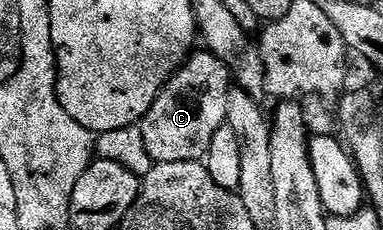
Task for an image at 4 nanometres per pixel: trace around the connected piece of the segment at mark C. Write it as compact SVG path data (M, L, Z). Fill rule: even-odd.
M206 51L192 52L182 67L165 82L153 107L149 107L138 126L145 141L145 151L151 156L152 162L185 163L206 158L209 143L213 143L213 135L218 129L224 128L227 120L227 92L232 87L233 78L227 65L221 63L221 59Z

